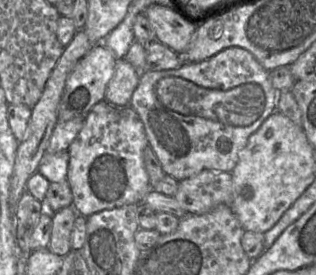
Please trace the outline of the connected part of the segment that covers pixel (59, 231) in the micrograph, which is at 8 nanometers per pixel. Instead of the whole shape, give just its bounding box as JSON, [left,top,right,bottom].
[48,206,77,257]

